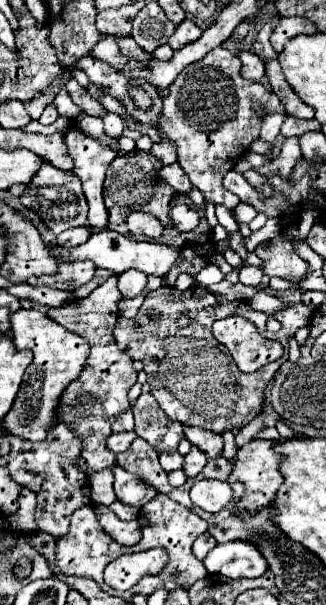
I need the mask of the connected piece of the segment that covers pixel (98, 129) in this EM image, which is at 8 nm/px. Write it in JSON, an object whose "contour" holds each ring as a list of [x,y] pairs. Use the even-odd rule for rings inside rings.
{"contour":[[[79,114],[79,116],[75,118],[75,124],[77,124],[77,128],[79,128],[83,134],[87,134],[89,138],[101,142],[103,146],[109,146],[113,152],[117,152],[117,156],[133,156],[133,154],[139,152],[139,150],[133,150],[133,152],[119,152],[117,140],[113,140],[113,138],[109,138],[109,136],[105,134],[103,120],[101,120],[101,118],[95,118],[95,116],[87,114]]]}

